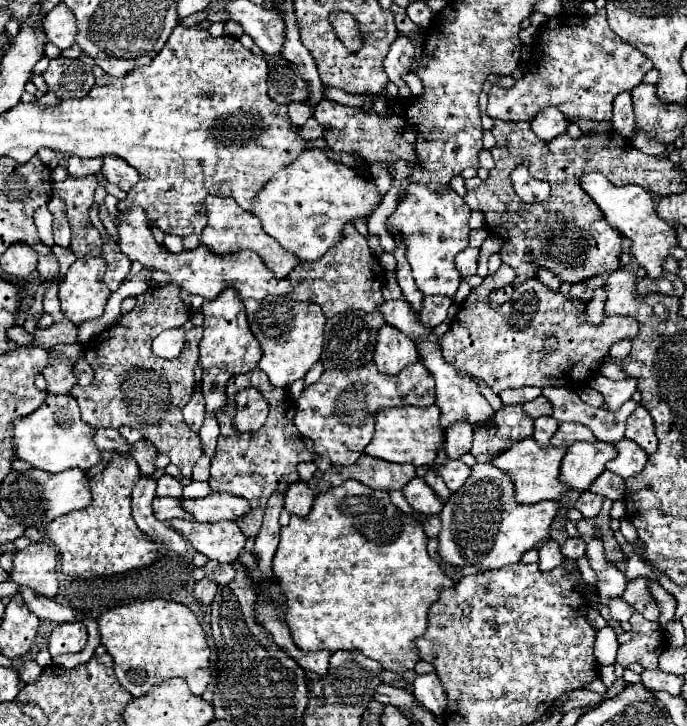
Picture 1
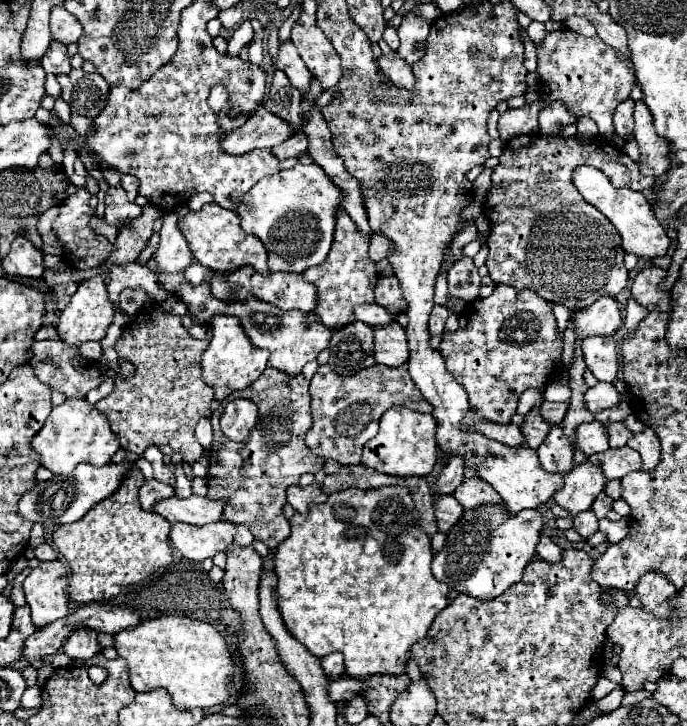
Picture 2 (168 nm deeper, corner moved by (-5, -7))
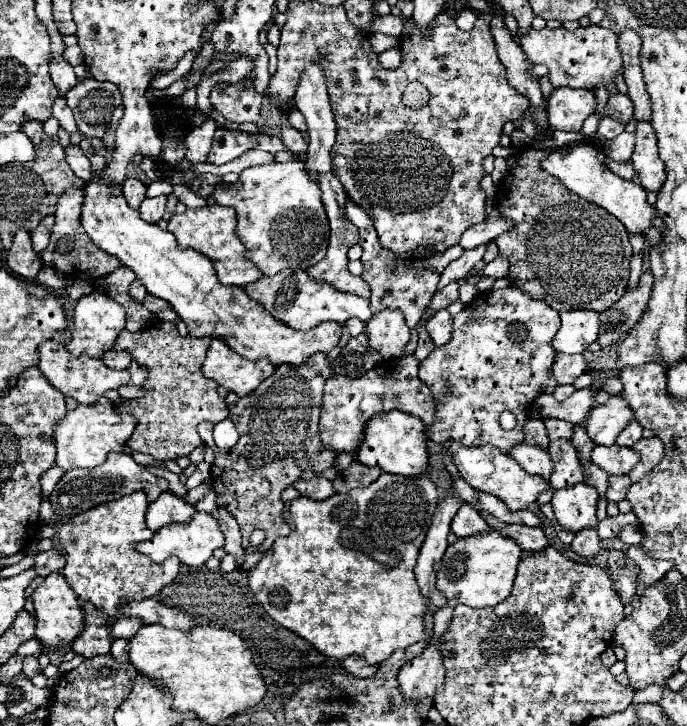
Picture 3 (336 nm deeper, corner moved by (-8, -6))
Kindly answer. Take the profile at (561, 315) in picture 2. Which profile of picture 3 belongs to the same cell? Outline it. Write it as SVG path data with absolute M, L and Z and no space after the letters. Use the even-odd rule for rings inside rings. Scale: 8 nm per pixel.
M548 420L544 424L546 424L546 430L548 430L550 440L558 440L558 438L570 440L570 436L574 432L574 424L568 424L564 420Z

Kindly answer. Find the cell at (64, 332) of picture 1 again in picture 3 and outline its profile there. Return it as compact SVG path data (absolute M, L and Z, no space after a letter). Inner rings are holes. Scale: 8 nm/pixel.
M112 352L112 354L108 354L108 358L104 358L104 362L106 362L110 368L122 370L122 368L128 368L128 366L130 366L132 356L130 356L130 352Z

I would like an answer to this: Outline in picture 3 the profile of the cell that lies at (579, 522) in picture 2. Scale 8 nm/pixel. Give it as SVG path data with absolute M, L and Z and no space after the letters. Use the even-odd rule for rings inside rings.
M582 530L574 536L570 548L580 554L582 558L594 558L600 550L600 538L596 530Z

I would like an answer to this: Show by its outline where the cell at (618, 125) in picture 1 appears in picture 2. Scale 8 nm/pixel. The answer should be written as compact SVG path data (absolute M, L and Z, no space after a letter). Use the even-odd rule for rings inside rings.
M627 99L617 107L613 117L615 131L623 141L629 141L629 137L633 135L633 107L635 107L635 101Z

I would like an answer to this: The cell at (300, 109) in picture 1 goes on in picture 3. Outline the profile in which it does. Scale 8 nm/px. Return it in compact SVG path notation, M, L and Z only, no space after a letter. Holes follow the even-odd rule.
M216 130L212 148L208 152L208 162L210 164L226 164L246 150L252 150L256 146L256 140L248 132L236 132L236 130Z

